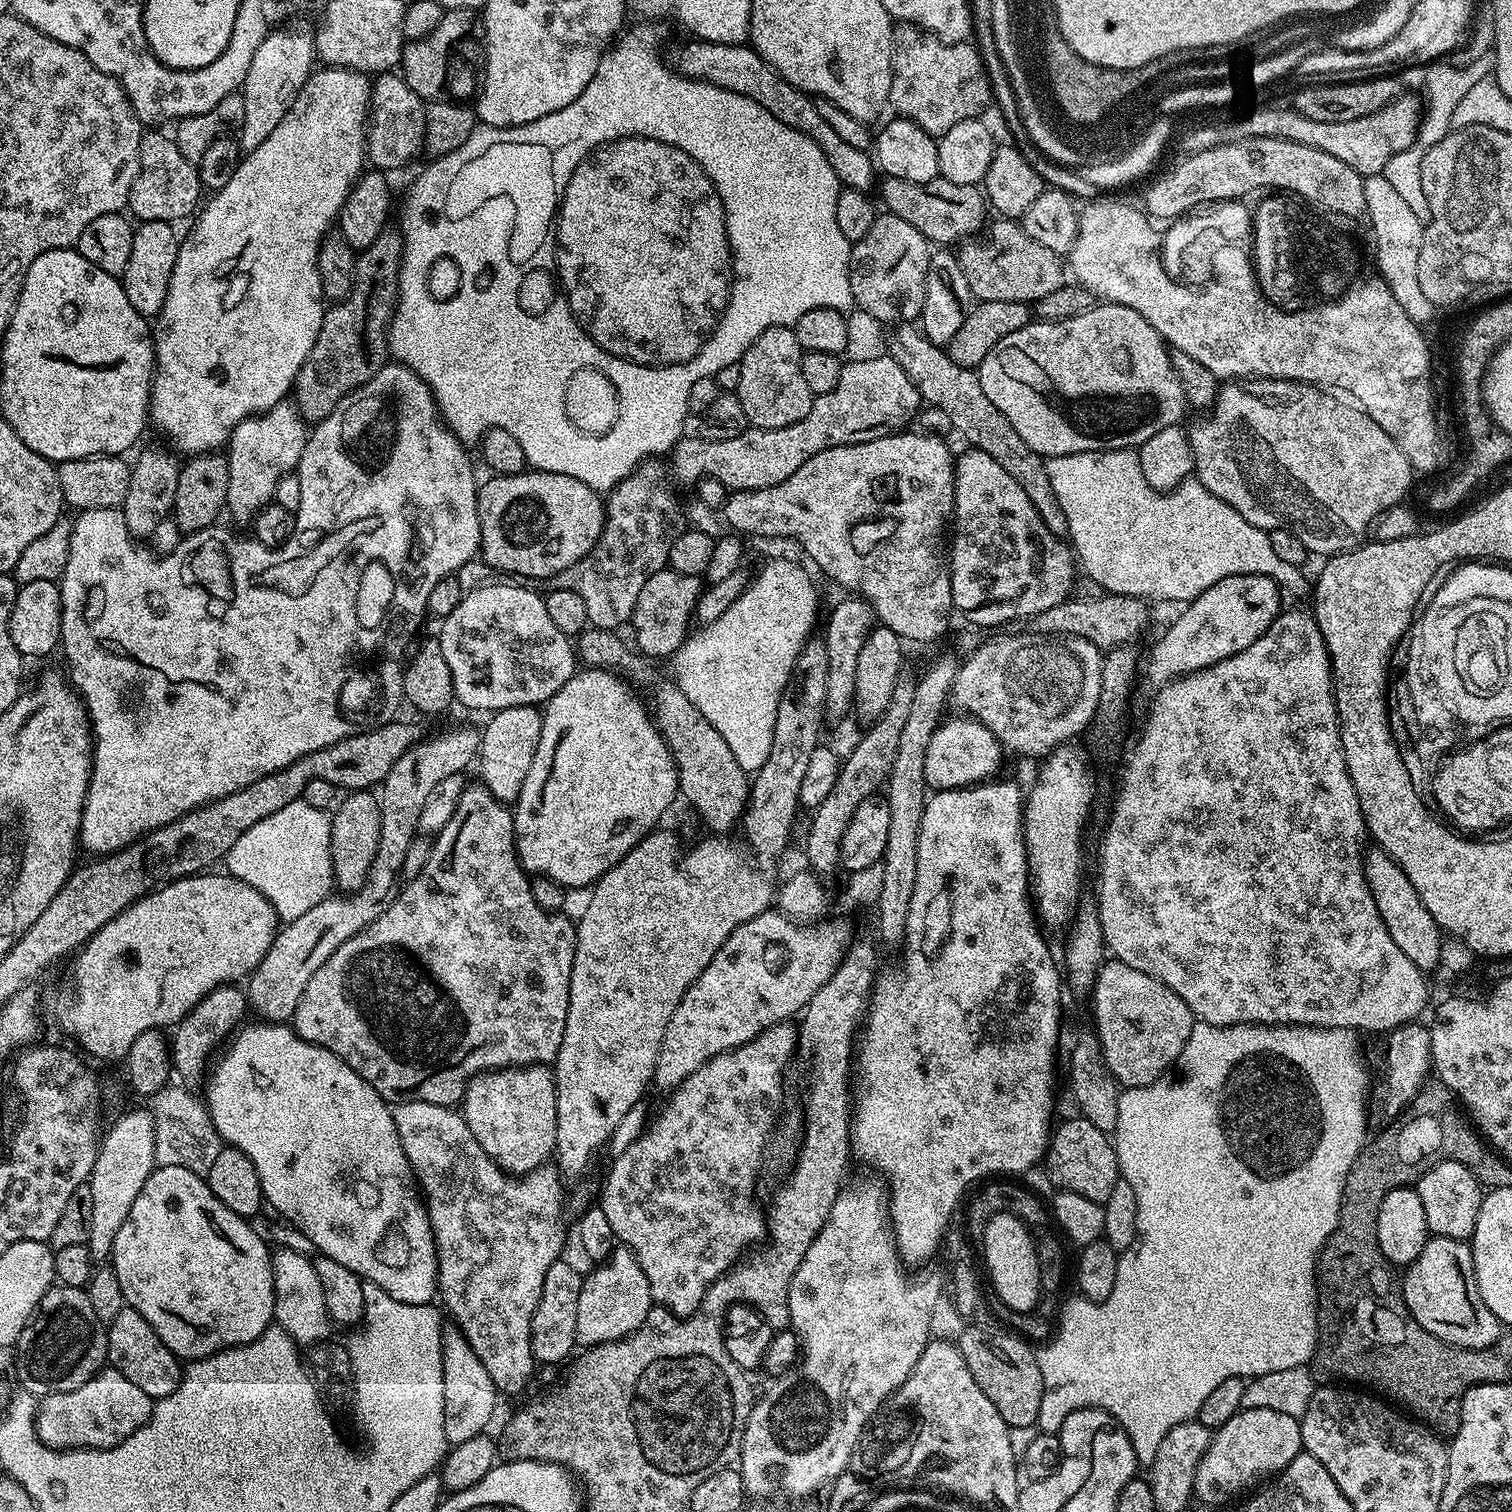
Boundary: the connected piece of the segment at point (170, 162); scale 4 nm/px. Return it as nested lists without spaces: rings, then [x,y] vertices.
[[[148,130],[140,137],[140,169],[134,178],[127,202],[127,207],[132,208],[131,215],[140,222],[184,220],[188,215],[191,217],[201,203],[202,185],[197,165],[182,158],[182,150],[178,150],[171,135],[163,136],[160,132],[163,131]]]

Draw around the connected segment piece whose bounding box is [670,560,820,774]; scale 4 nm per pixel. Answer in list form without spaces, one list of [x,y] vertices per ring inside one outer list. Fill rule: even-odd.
[[[776,560],[768,564],[757,576],[751,577],[744,592],[738,596],[712,624],[705,624],[700,633],[689,635],[684,645],[670,657],[671,679],[675,680],[682,694],[702,710],[702,718],[722,734],[734,762],[746,774],[759,772],[770,754],[774,742],[774,718],[778,714],[778,702],[788,685],[788,679],[796,665],[798,654],[813,635],[816,615],[820,612],[820,600],[816,597],[816,584],[812,576],[800,564],[787,564]]]

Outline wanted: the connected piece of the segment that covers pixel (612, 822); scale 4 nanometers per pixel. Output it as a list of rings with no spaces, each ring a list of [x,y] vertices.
[[[585,667],[569,678],[560,690],[543,705],[542,734],[538,738],[538,750],[534,750],[534,762],[530,762],[530,774],[522,782],[520,796],[514,802],[514,819],[516,822],[516,857],[520,860],[520,867],[533,877],[545,876],[565,890],[571,888],[584,888],[596,883],[606,870],[614,867],[628,851],[636,845],[643,836],[657,827],[656,824],[664,816],[664,811],[672,804],[672,799],[677,799],[680,783],[676,773],[676,763],[660,737],[660,731],[646,707],[645,701],[640,700],[632,692],[627,680],[617,673],[608,671],[607,668]]]

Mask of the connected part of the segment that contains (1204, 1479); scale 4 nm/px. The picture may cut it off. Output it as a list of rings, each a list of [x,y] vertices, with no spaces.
[[[1241,1408],[1226,1426],[1215,1429],[1206,1454],[1198,1462],[1192,1486],[1195,1499],[1204,1504],[1227,1505],[1239,1497],[1239,1492],[1247,1493],[1283,1472],[1303,1446],[1299,1419],[1277,1410]]]

